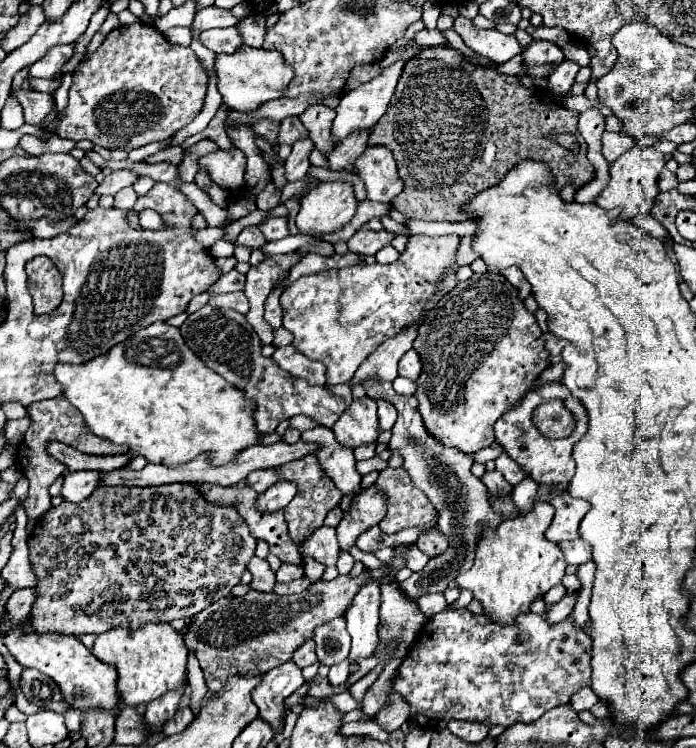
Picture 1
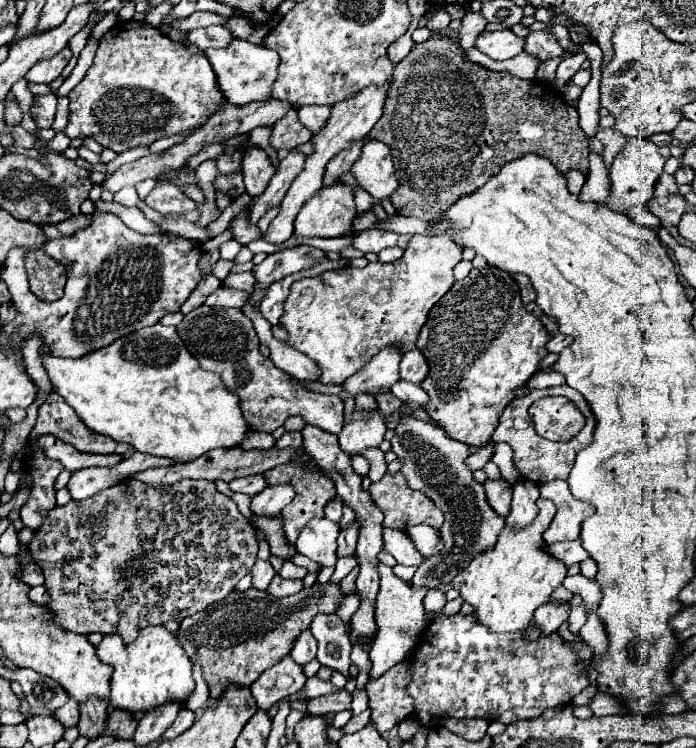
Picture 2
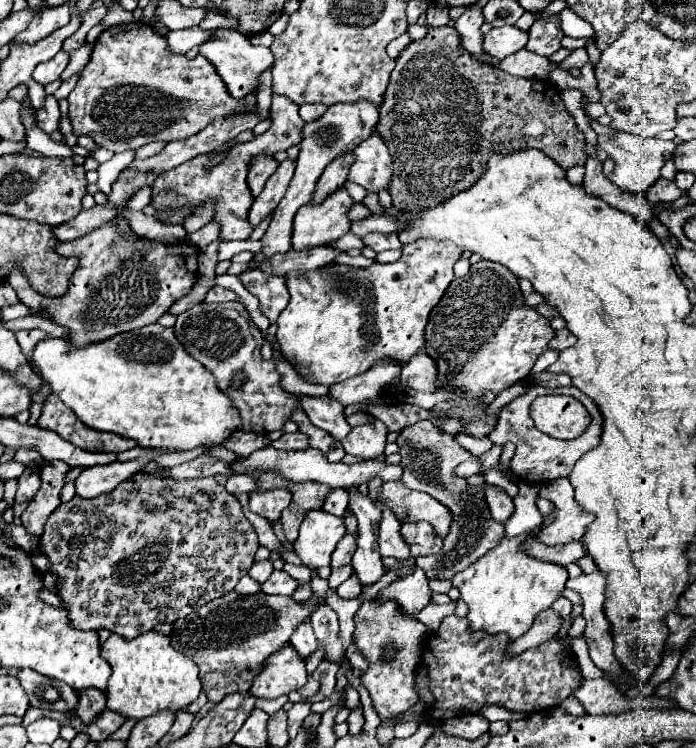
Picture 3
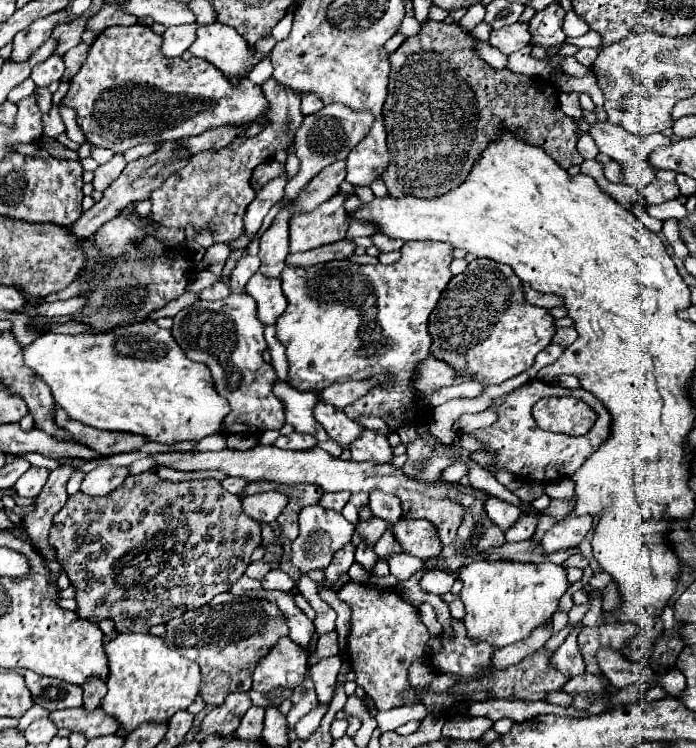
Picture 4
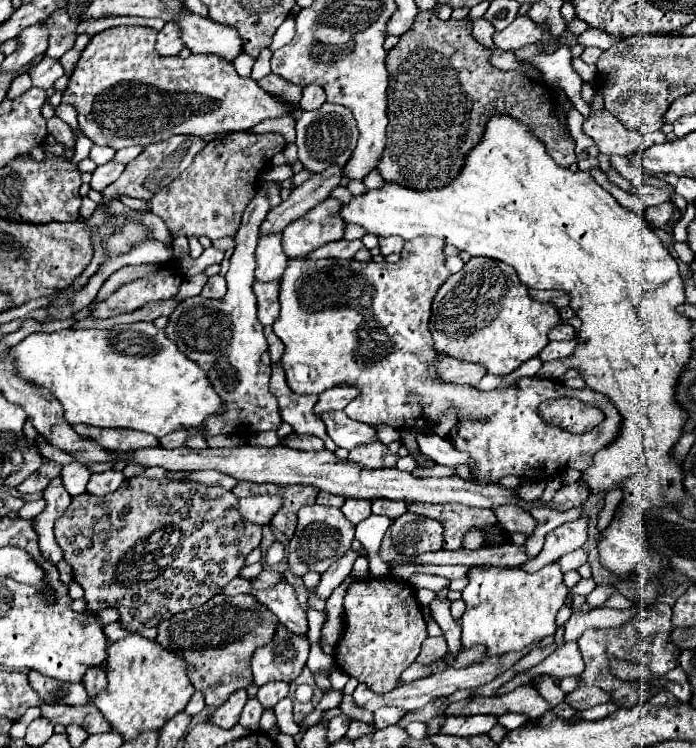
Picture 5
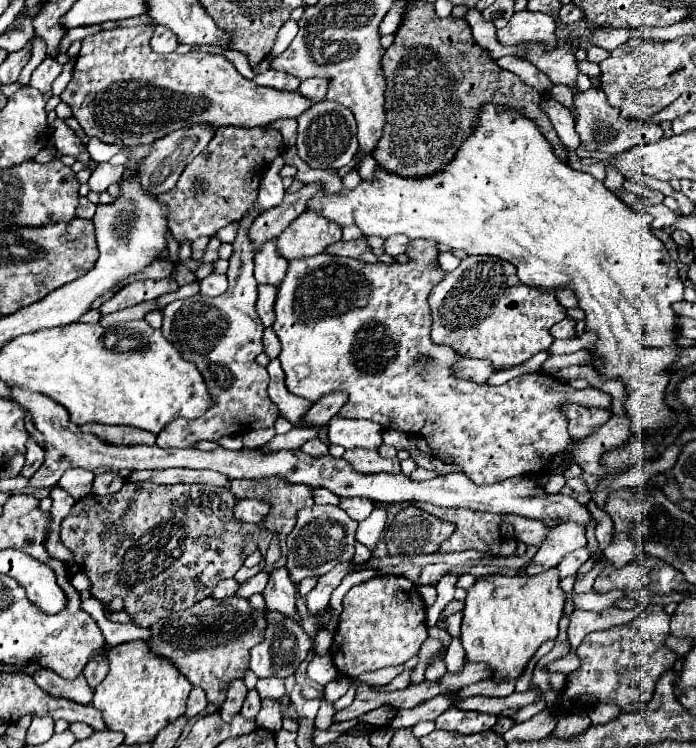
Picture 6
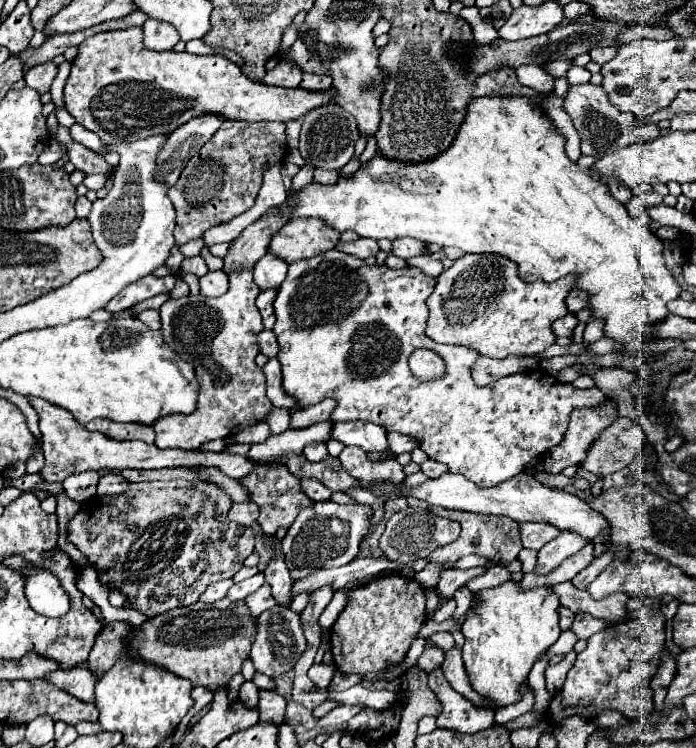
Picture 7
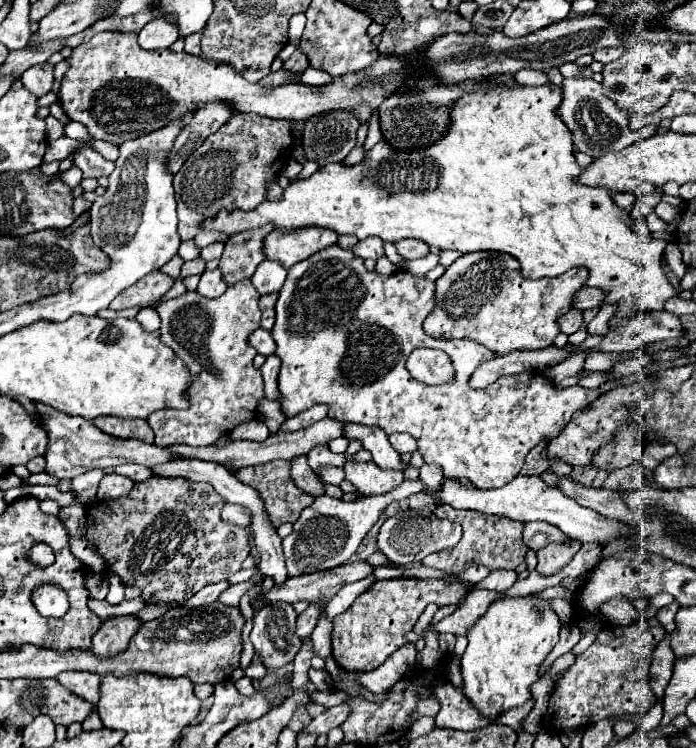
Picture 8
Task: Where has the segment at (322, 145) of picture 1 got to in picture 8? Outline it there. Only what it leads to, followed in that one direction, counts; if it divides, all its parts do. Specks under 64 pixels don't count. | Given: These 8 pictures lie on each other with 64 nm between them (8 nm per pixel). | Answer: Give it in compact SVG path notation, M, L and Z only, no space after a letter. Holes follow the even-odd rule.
M306 68L306 72L302 74L300 82L306 84L306 86L324 86L324 84L332 82L332 76L328 76L326 72L320 72L316 68Z

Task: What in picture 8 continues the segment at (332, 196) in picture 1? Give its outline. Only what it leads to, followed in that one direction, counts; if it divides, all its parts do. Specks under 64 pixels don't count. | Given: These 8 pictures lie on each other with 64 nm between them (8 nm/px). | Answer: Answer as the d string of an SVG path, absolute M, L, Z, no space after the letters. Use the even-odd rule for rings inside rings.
M278 228L270 232L264 240L264 254L270 260L280 262L284 268L294 266L300 260L310 258L312 254L336 244L338 234L326 228L296 228L284 230Z

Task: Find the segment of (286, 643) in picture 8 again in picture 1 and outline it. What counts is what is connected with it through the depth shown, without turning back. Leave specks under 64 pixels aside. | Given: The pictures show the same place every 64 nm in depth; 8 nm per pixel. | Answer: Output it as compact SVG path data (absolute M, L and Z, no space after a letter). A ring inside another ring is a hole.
M290 660L266 672L256 692L252 692L254 704L260 710L260 718L270 724L274 732L284 730L284 700L302 684L302 670Z

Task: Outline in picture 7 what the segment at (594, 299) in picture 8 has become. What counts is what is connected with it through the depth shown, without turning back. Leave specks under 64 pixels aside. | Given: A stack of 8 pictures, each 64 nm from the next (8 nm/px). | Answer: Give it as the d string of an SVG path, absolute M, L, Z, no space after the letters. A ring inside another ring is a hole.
M572 288L566 296L566 308L570 312L578 312L578 310L586 308L586 302L588 302L588 294L580 292L580 288Z

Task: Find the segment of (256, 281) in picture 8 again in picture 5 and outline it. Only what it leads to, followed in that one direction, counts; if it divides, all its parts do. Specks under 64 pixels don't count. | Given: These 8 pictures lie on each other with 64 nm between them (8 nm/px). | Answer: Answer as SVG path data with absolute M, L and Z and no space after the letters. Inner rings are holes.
M282 232L260 236L256 248L256 262L256 278L260 282L272 282L282 278L282 272L288 264L288 256L282 250Z

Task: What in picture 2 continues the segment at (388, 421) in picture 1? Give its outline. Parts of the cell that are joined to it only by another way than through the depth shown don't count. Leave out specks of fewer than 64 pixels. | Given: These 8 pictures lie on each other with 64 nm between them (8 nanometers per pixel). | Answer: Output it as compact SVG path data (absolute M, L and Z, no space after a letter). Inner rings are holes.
M392 392L378 394L378 396L376 396L376 402L378 402L378 408L380 408L382 416L392 416L392 414L400 408L400 400L398 400Z

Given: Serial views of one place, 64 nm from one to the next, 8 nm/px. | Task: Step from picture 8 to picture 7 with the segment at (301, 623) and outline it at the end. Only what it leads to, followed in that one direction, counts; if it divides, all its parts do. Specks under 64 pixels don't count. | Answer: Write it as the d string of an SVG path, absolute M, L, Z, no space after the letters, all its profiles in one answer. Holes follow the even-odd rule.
M326 584L324 588L318 588L316 592L312 592L308 606L300 614L302 624L314 624L314 622L318 622L318 616L324 612L324 608L332 600L332 596L334 596L334 590L332 590L330 584Z

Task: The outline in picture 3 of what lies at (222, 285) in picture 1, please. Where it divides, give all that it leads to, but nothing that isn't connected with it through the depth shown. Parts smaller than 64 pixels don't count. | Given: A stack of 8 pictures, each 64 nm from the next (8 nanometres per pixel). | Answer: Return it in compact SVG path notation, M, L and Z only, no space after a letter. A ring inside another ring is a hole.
M254 268L254 270L240 274L240 282L250 294L254 294L260 300L262 314L270 322L276 322L290 298L288 288L286 288L286 278L284 276L264 276L264 272Z

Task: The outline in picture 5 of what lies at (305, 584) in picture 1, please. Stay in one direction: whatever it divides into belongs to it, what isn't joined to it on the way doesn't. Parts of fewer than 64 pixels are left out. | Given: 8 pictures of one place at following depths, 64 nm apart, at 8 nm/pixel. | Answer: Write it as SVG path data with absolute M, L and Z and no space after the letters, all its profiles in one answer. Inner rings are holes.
M266 568L258 578L254 578L254 580L252 580L252 586L254 586L254 588L264 590L264 588L270 588L270 586L274 586L274 584L282 582L282 580L284 580L284 576L282 576L280 572Z

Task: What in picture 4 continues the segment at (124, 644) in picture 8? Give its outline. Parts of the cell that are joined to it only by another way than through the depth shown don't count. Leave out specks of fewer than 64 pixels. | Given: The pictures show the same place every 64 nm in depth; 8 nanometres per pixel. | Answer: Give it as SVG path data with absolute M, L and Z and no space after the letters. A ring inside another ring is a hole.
M88 680L88 684L82 686L84 690L84 710L86 712L92 712L96 708L100 708L100 702L102 698L106 696L106 682L102 680Z

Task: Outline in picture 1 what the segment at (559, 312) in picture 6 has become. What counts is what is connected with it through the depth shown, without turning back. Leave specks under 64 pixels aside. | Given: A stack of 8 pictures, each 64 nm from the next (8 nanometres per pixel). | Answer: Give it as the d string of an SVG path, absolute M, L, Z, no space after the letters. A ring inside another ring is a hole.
M490 270L458 282L456 288L426 314L418 328L418 338L414 340L414 350L422 360L422 372L414 382L414 396L418 398L418 412L424 420L426 432L444 446L456 448L464 454L476 454L478 450L492 446L494 422L518 404L532 390L540 374L550 366L550 354L546 352L540 336L542 330L534 314L524 308L524 302L518 298L518 290L498 272Z

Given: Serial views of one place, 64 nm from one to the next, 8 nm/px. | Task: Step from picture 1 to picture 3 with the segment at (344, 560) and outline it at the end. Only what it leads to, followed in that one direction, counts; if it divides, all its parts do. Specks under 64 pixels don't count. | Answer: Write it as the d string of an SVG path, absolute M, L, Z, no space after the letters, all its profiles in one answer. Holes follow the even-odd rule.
M352 564L344 565L334 570L328 578L328 585L331 589L336 590L342 582L346 581L353 572Z

